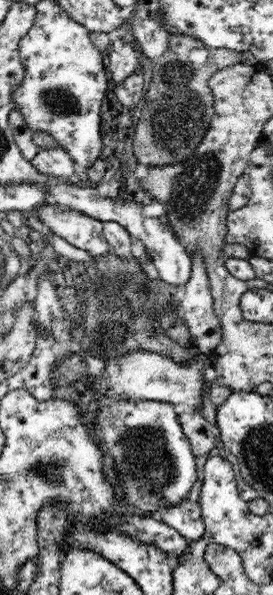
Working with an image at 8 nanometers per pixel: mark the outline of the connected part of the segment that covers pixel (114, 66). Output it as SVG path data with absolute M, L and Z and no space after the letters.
M117 33L113 35L110 49L108 50L109 66L112 79L116 86L125 82L126 78L137 68L137 50L132 43L124 41L123 37Z

